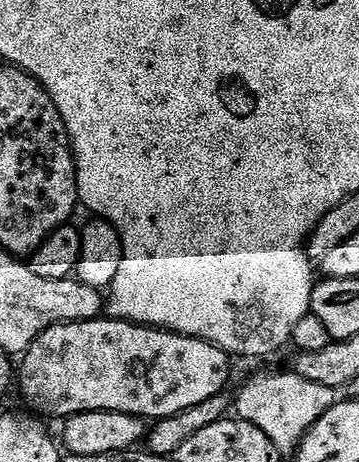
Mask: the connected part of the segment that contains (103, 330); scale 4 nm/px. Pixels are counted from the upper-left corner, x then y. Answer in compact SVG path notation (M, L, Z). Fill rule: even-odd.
M101 316L91 318L88 322L61 322L60 325L52 326L46 332L38 335L30 344L30 348L24 351L18 362L18 390L20 386L20 394L24 397L25 404L29 406L27 409L33 415L43 416L45 419L67 420L73 418L75 414L109 410L119 414L133 414L138 419L159 420L186 412L186 408L194 408L194 404L202 404L202 400L210 400L216 394L225 393L224 385L228 382L228 358L230 359L229 351L220 350L209 342L203 342L197 338L187 338L184 334L173 334L170 330L158 330L154 326L137 326L135 322L121 322L119 318Z

